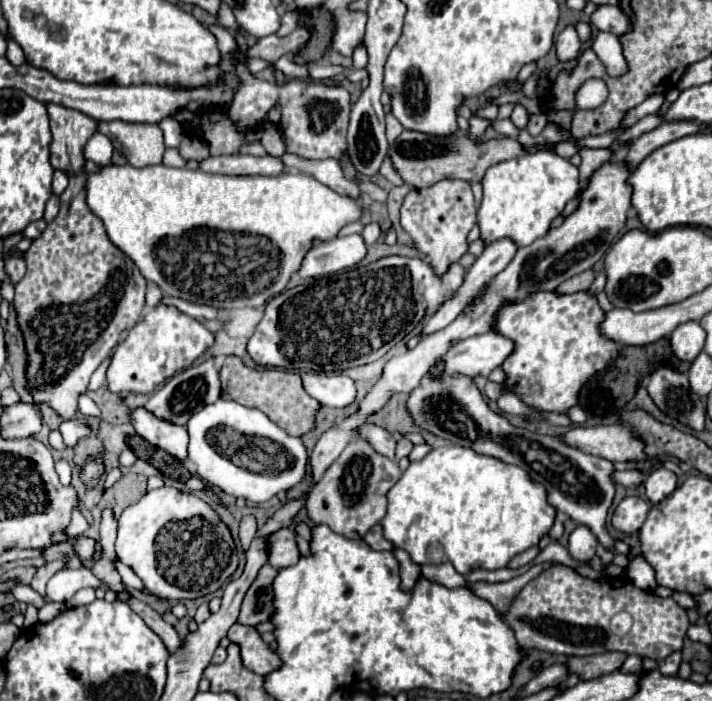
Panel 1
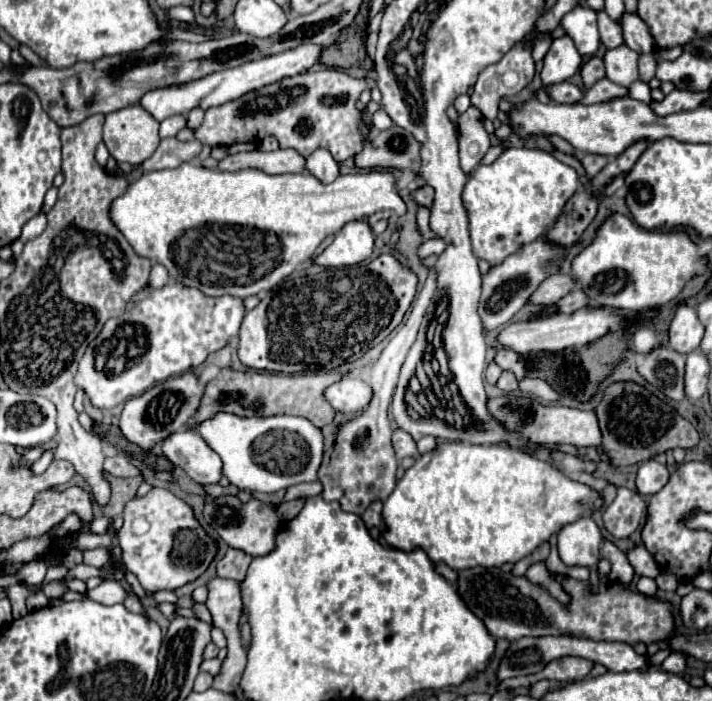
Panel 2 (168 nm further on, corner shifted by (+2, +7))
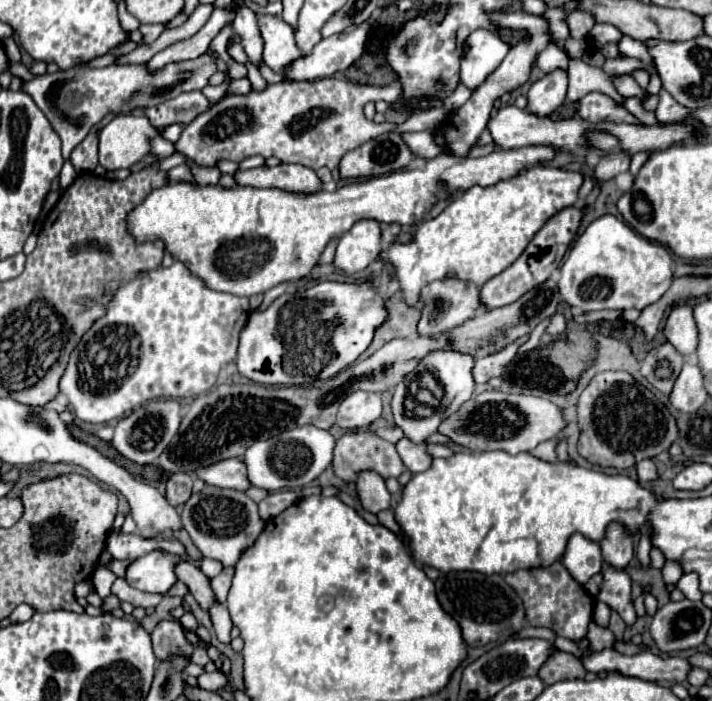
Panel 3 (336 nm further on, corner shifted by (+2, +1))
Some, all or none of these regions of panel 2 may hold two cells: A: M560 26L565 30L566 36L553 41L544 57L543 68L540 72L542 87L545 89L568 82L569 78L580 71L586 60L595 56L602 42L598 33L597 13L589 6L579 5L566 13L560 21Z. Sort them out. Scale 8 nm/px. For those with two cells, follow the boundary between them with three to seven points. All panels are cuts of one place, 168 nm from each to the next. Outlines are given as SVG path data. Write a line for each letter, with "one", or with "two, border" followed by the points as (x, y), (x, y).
A: two, border (566, 36), (570, 38), (576, 50), (585, 60)

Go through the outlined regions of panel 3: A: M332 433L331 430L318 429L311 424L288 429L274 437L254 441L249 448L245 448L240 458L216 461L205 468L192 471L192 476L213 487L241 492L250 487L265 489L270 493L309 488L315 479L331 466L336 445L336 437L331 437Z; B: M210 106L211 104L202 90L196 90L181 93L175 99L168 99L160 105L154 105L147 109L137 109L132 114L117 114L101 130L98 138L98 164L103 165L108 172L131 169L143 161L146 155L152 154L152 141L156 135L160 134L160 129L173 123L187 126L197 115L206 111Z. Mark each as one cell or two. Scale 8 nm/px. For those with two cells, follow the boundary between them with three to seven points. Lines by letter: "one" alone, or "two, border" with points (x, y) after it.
A: two, border (240, 457), (245, 467), (247, 480), (252, 486)
B: two, border (132, 114), (145, 116), (159, 130)

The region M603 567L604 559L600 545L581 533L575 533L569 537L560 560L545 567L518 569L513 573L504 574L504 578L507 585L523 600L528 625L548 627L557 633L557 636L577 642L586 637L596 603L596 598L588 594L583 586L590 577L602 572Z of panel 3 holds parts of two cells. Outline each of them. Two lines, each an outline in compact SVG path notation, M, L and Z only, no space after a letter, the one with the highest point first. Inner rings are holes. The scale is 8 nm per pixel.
M575 533L569 537L560 560L569 570L571 577L583 586L590 580L590 577L602 572L604 567L600 545L596 541L587 539L581 533Z
M561 560L545 567L518 569L513 573L504 574L504 578L507 585L510 585L523 600L528 625L548 627L557 633L557 636L573 642L586 637L596 598L588 594L583 585L571 577Z

